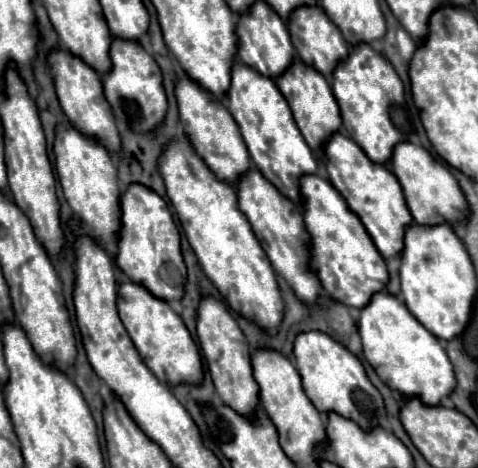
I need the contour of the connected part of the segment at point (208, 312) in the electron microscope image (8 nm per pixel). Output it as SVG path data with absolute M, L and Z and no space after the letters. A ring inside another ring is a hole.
M203 296L197 308L197 338L201 352L205 356L211 380L215 384L215 390L219 392L221 400L231 406L235 412L243 416L251 416L253 410L259 404L259 386L253 378L251 360L249 360L249 344L245 340L245 334L241 332L235 318L229 314L225 304L221 304L213 296Z

